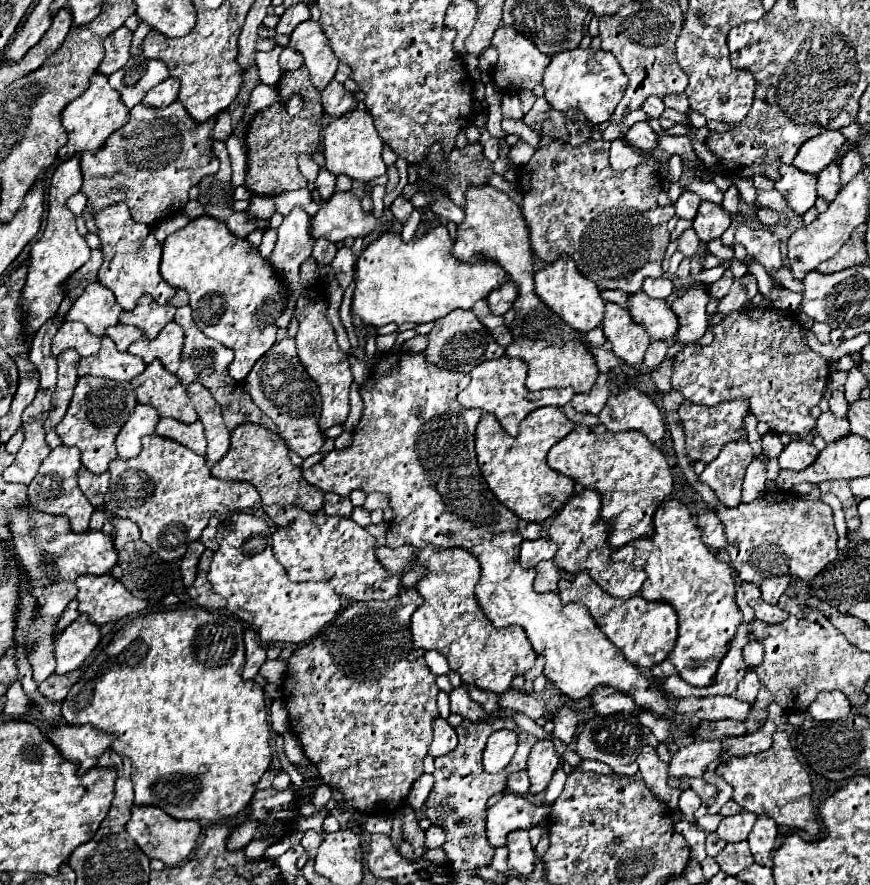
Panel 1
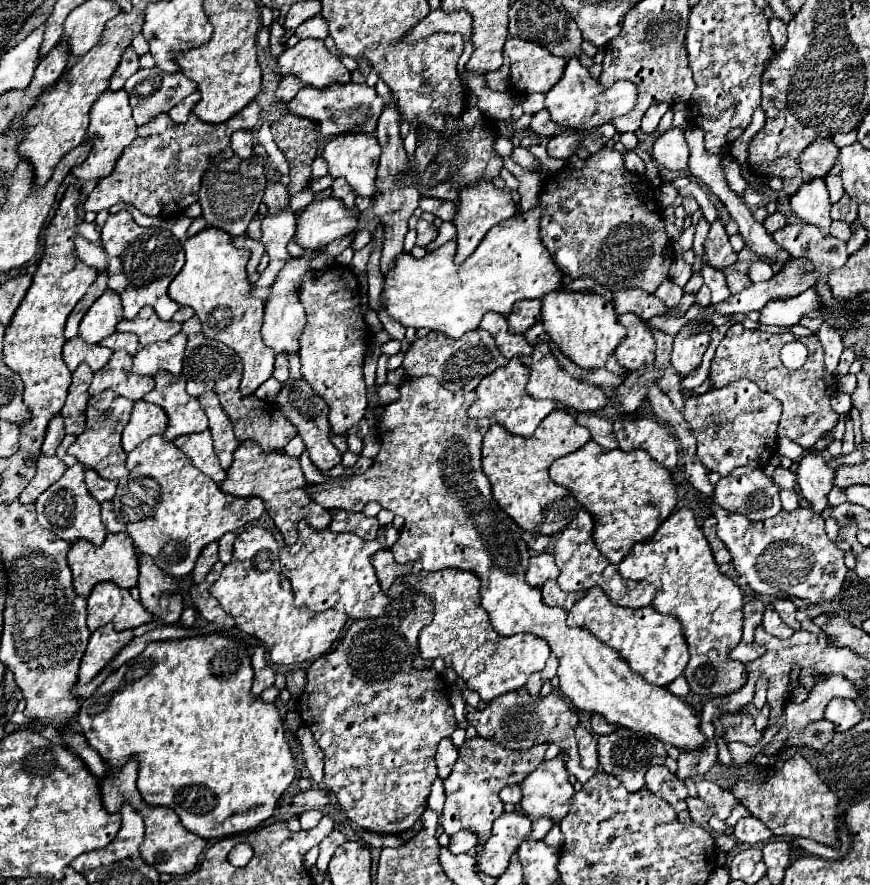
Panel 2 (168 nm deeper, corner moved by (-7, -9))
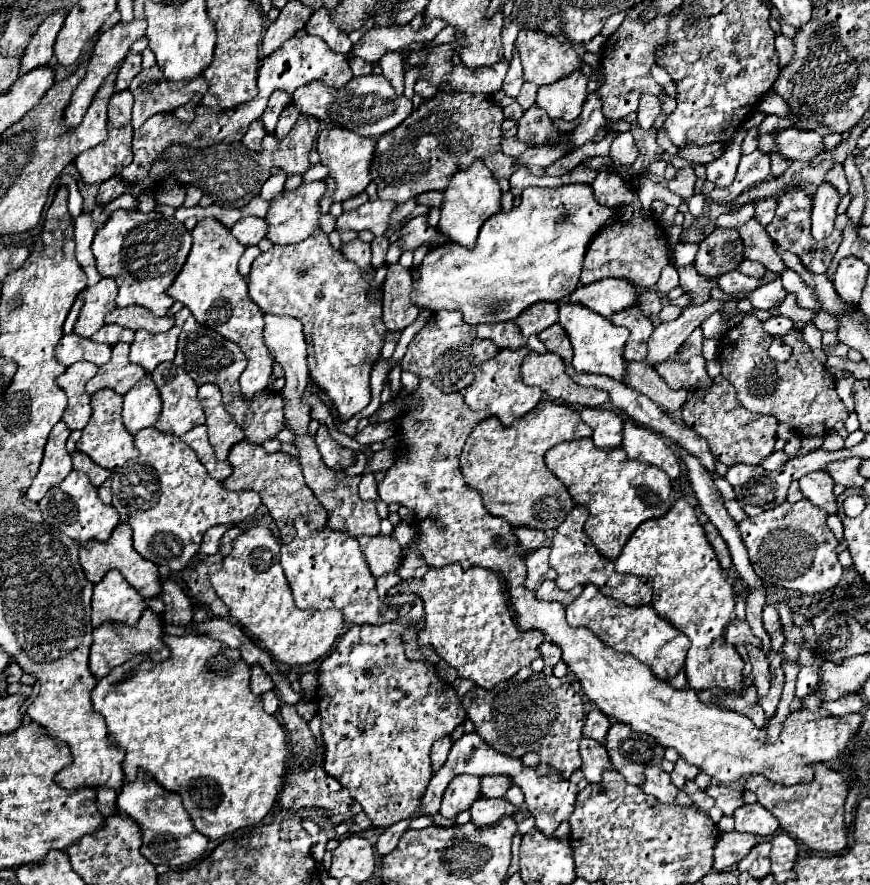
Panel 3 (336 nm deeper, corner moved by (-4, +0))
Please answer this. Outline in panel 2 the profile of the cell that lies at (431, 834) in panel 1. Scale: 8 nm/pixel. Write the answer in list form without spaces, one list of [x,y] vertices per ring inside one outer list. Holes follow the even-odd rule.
[[[462,830],[462,832],[452,836],[452,842],[450,842],[448,850],[452,854],[462,854],[462,852],[470,852],[476,844],[478,844],[478,836],[474,836],[474,832]]]

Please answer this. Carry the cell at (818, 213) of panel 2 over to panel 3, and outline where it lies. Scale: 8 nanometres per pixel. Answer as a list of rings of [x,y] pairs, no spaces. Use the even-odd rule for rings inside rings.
[[[821,183],[811,199],[813,199],[811,233],[815,239],[825,239],[833,231],[833,221],[837,217],[839,193],[829,183]]]

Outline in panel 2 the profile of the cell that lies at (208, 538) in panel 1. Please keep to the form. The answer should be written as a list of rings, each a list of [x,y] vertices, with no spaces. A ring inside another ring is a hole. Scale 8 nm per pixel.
[[[224,534],[224,536],[220,538],[218,546],[220,546],[220,562],[222,562],[222,564],[228,564],[228,562],[230,562],[234,540],[236,540],[236,534]]]

